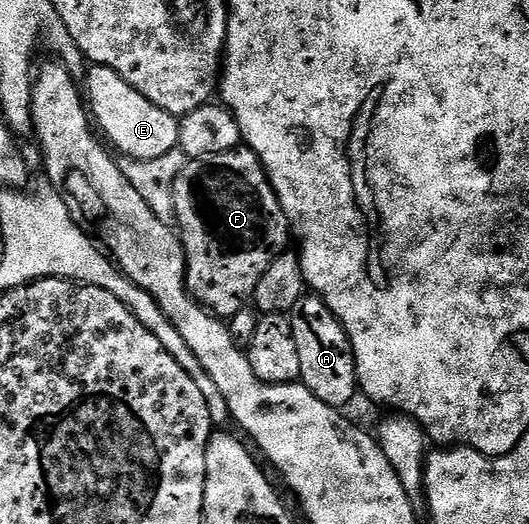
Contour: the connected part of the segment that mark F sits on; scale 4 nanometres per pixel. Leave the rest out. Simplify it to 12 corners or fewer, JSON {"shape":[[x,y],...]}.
{"shape":[[261,159],[188,160],[171,190],[187,287],[220,319],[293,237]]}

